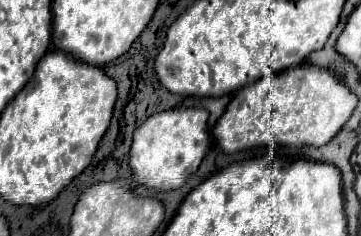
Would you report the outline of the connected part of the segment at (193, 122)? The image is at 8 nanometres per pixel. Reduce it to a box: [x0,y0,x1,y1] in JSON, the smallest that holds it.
[129,107,211,191]

